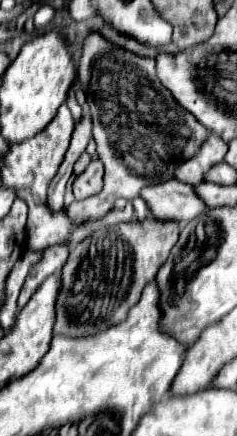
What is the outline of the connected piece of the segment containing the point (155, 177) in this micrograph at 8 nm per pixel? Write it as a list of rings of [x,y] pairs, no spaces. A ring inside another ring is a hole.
[[[90,34],[82,48],[78,80],[88,98],[92,136],[98,158],[104,162],[104,188],[100,194],[66,208],[68,218],[84,224],[110,212],[116,198],[138,198],[144,186],[166,182],[180,162],[194,156],[208,130],[184,110],[156,78],[156,62],[112,46],[100,34]]]

